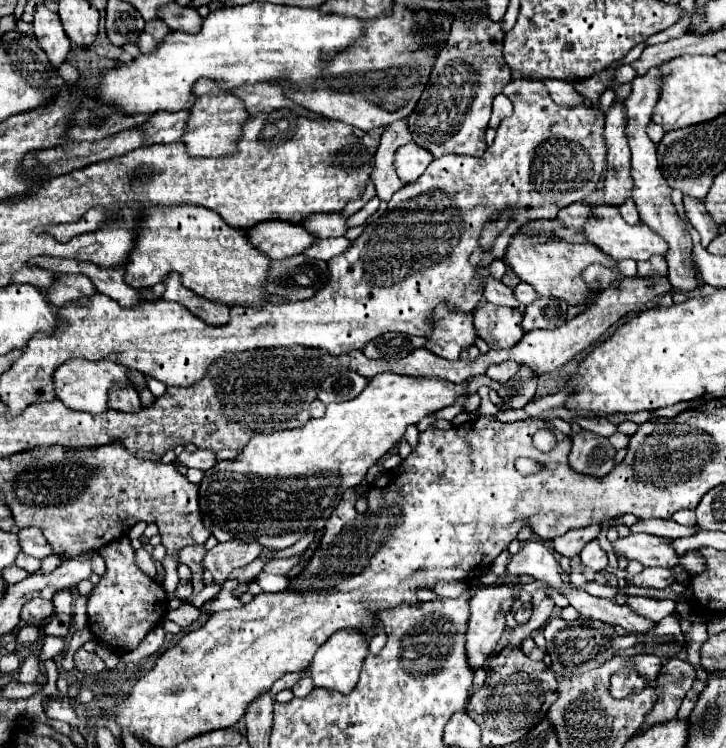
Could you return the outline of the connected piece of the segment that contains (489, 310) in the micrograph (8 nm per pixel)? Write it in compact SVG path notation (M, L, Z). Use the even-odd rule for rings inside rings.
M488 301L474 309L474 329L490 349L508 349L524 335L520 329L522 313L510 307L498 307Z

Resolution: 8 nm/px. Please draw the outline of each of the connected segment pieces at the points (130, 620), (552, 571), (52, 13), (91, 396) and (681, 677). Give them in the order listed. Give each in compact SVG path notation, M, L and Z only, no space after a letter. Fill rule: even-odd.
M124 535L98 551L106 561L106 573L88 597L88 625L100 643L114 649L136 649L150 629L160 625L166 615L166 591L160 583L144 575L136 561L130 539Z
M532 543L522 545L522 549L508 563L508 573L512 573L512 575L532 575L534 579L542 579L542 581L546 581L546 583L550 583L554 587L562 585L558 569L560 569L560 565L558 565L558 561L554 559L554 555L548 549L544 545L532 545Z
M38 5L34 13L34 35L38 39L38 45L46 51L50 63L54 67L62 65L70 51L70 41L62 29L60 17L54 7Z
M114 357L102 359L102 361L80 361L80 359L72 359L72 361L62 363L52 373L54 391L56 391L56 397L66 407L70 407L70 409L88 411L88 413L102 413L102 411L108 409L108 389L110 389L110 383L126 385L128 383L126 371L128 369L124 365L120 365Z
M680 659L666 661L658 675L658 687L656 687L658 701L656 701L652 713L646 717L646 723L640 727L640 731L646 731L648 727L652 727L660 721L672 719L672 715L678 713L682 699L684 699L686 691L692 687L694 679L696 679L696 673L690 667L690 663L680 661Z

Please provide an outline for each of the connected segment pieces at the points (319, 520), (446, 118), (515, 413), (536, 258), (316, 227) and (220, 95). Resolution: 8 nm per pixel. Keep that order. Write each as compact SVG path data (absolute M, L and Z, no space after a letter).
M380 373L376 375L374 379L370 379L370 383L366 385L366 389L352 401L346 401L346 403L332 403L328 405L328 411L326 411L326 417L322 419L310 419L304 427L298 427L298 429L288 429L288 431L280 431L280 433L272 433L272 435L256 435L252 437L252 441L244 447L242 455L234 461L220 461L214 469L206 471L204 473L204 479L200 483L200 509L202 509L202 519L204 519L204 525L208 529L212 529L214 537L218 541L232 541L232 539L242 539L242 541L258 541L260 545L268 547L268 549L286 549L286 547L292 547L304 533L310 533L310 531L316 531L320 535L320 531L324 529L328 517L332 515L332 511L336 509L336 503L342 499L342 493L346 491L346 487L356 487L360 485L360 481L366 477L366 471L376 463L380 461L404 435L406 427L408 425L418 425L426 415L438 411L438 409L444 409L452 403L456 403L462 395L466 395L466 387L468 387L468 381L456 385L456 383L450 383L450 381L444 381L444 379L438 379L438 377L406 377L406 375L396 375L396 373Z
M460 19L454 21L448 41L432 69L432 77L408 117L408 129L416 145L424 147L434 157L448 153L482 157L486 151L484 133L488 129L492 101L502 93L504 85L512 81L510 67L502 57L502 43L502 27L492 19L476 21L472 27L462 25Z
M507 410L504 413L498 414L495 416L495 419L502 421L502 422L514 422L518 420L524 420L529 416L522 410Z
M514 235L502 261L506 265L510 265L514 269L514 273L522 281L530 283L540 295L562 299L568 305L592 303L598 297L598 293L592 291L586 285L586 281L582 279L582 273L588 265L592 265L592 263L600 263L604 267L616 265L616 261L612 261L612 257L608 257L606 253L596 249L596 245L592 245L592 243L574 245L574 243L566 243L566 241L556 241L556 239L550 239L546 243L534 243L534 237L528 237L528 235Z
M314 213L312 217L306 217L304 221L300 221L300 225L312 233L314 237L326 239L326 237L342 237L348 227L346 227L346 217L342 217L340 213Z
M200 81L194 83L194 105L190 109L190 117L186 121L186 133L182 135L182 143L186 145L186 151L190 157L220 157L226 153L234 153L236 151L236 141L242 133L242 125L248 119L248 113L244 109L244 103L234 97L228 91L222 89L208 89L208 91L200 91Z

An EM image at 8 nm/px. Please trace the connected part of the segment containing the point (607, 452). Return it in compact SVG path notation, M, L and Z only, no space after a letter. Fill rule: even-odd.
M580 431L572 435L570 465L578 473L588 473L592 477L604 477L614 467L616 449L606 437L590 431Z

